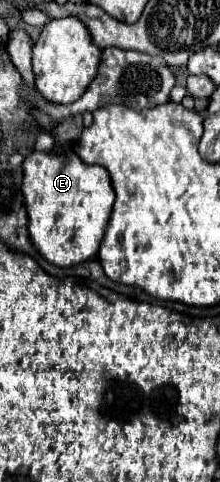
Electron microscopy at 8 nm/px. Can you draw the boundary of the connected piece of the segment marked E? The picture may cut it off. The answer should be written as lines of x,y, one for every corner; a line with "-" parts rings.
31,151
23,161
21,189
29,215
29,239
49,263
71,267
97,255
115,201
105,167
87,165
73,151
65,155

